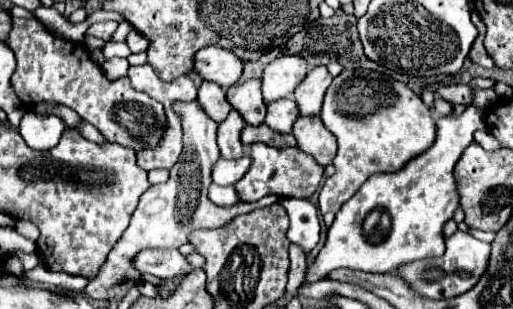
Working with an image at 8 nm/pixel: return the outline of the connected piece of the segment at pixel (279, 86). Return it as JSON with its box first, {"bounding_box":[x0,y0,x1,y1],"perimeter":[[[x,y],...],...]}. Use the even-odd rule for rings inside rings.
{"bounding_box":[263,55,307,103],"perimeter":[[[283,55],[271,61],[263,71],[263,99],[265,103],[291,97],[295,87],[305,79],[307,63],[301,55]]]}

